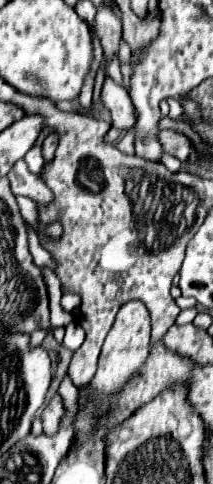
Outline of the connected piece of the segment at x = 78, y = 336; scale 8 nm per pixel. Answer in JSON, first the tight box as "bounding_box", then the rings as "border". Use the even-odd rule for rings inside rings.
{"bounding_box":[63,322,85,350],"border":[[[71,322],[67,324],[65,328],[65,338],[63,338],[63,346],[69,348],[69,350],[77,350],[81,344],[83,344],[83,338],[85,338],[85,332],[83,328],[79,326],[79,322]]]}

